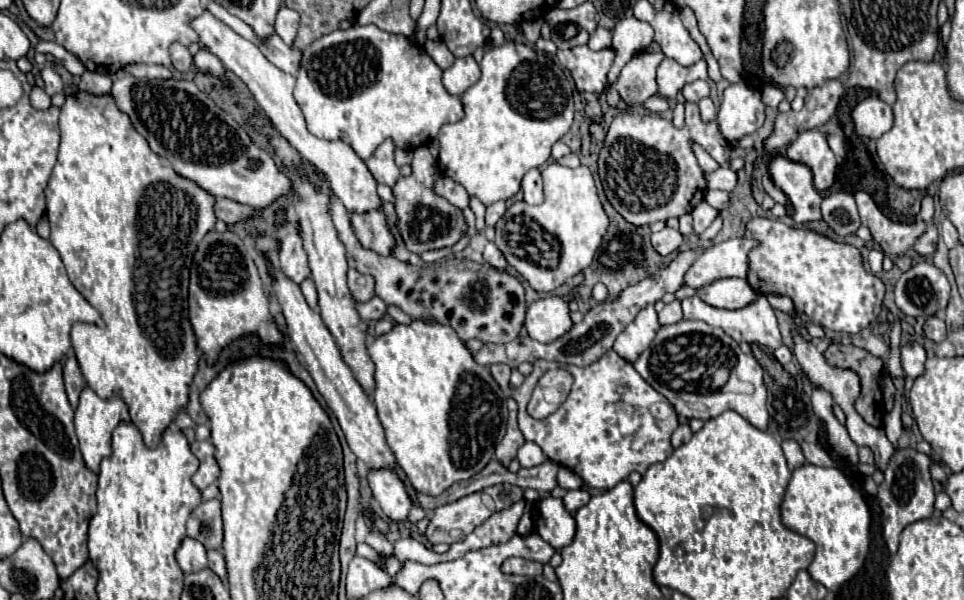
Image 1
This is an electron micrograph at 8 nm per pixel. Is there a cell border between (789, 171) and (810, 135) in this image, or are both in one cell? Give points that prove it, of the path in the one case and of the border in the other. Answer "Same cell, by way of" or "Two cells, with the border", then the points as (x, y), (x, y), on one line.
Two cells, with the border (784, 153), (790, 161), (800, 162), (811, 169), (813, 184), (818, 191), (823, 193)

